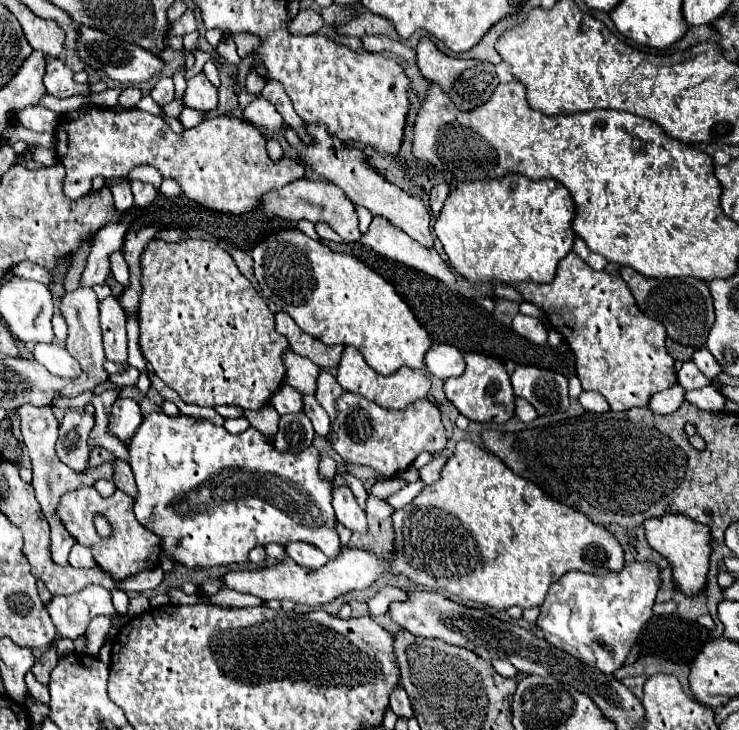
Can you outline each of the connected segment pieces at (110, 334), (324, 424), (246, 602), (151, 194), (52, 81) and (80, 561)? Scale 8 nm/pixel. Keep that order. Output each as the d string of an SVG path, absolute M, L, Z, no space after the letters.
M109 297L99 303L101 311L101 331L105 339L107 359L113 363L127 363L127 331L125 331L125 313L119 307L115 297Z
M303 393L303 413L311 419L317 435L321 435L321 437L329 435L329 417L327 417L325 409L317 403L317 399L309 393Z
M221 589L219 593L215 593L211 599L211 603L217 603L217 605L227 605L227 607L263 607L265 603L257 597L251 597L251 595L243 595L243 593L237 593L233 589Z
M131 181L131 191L135 197L135 205L139 205L139 207L151 205L159 193L159 189L155 185L143 183L143 181Z
M51 59L47 63L47 73L43 77L43 83L47 87L49 95L55 95L59 99L69 99L75 95L93 95L89 83L81 85L73 79L73 71L61 61L61 59Z
M75 543L73 549L71 549L71 555L69 555L69 563L73 567L89 569L89 567L95 565L95 559L93 559L93 555L91 555L91 551L87 547L81 547L79 543Z

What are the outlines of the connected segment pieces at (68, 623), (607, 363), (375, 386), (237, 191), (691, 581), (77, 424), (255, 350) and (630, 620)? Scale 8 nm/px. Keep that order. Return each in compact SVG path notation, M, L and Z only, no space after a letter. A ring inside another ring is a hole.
M85 587L69 597L53 597L45 605L59 637L77 639L85 633L93 617L117 615L111 601L111 591L105 587Z
M571 251L565 259L561 259L557 275L551 283L519 283L517 289L521 291L525 301L537 303L537 307L545 311L553 327L567 339L567 343L575 351L577 377L581 381L581 387L585 391L597 391L605 395L611 405L611 411L649 407L653 393L659 393L677 383L677 377L673 375L675 361L665 347L665 327L661 327L661 323L649 319L645 313L639 311L635 297L631 295L627 283L621 277L609 277L605 271L591 269L581 257Z
M345 347L341 363L337 367L337 381L343 389L351 391L351 393L359 393L369 401L375 401L377 405L381 405L383 409L389 411L405 411L407 407L411 407L417 399L427 397L429 389L431 389L431 381L425 375L425 371L421 369L409 369L409 367L401 367L399 371L395 371L389 377L377 375L361 357L361 353L355 347Z
M85 101L77 111L73 111L71 115L65 115L63 121L57 123L55 153L67 171L65 195L69 199L85 197L91 191L91 179L95 175L101 175L107 181L117 181L117 179L125 179L139 165L153 165L155 169L161 171L163 177L171 177L177 181L177 175L179 175L179 185L191 201L211 211L221 211L221 213L231 213L231 215L243 215L243 213L253 211L255 205L259 203L259 197L265 191L281 189L287 183L301 179L305 173L305 167L293 159L283 157L281 163L273 163L265 149L265 137L255 125L251 125L245 119L211 117L199 123L197 127L187 129L185 137L181 139L171 131L171 127L161 117L155 117L141 109L105 109L91 101Z
M671 513L671 515L649 519L643 523L643 527L645 527L645 535L647 535L649 545L671 563L677 587L687 595L697 593L707 581L709 557L713 553L713 549L711 549L713 537L709 535L709 527L697 523L681 513Z
M67 411L57 439L57 455L63 463L67 463L73 471L83 471L89 459L87 439L95 425L95 417L85 411Z
M187 237L185 243L169 247L167 243L157 243L157 239L153 239L141 257L141 267L143 295L139 311L139 345L143 355L151 361L155 375L191 405L235 405L241 409L259 409L267 405L273 391L283 383L285 367L281 353L289 343L277 333L275 315L255 287L239 273L231 255L211 241Z
M653 561L625 563L619 573L611 571L607 575L575 575L571 571L549 589L537 625L543 629L547 643L577 655L603 673L613 673L625 663L639 633L653 617L653 605L661 585L661 567ZM601 643L613 645L615 655L609 655Z

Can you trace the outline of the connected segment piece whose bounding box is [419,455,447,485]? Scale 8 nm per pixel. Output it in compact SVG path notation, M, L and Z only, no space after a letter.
M435 455L423 469L419 469L419 477L421 477L421 481L423 481L425 485L435 483L435 481L439 479L439 471L441 471L441 467L443 467L445 461L447 461L445 455Z

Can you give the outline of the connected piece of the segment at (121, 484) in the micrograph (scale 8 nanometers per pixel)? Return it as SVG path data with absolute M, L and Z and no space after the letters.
M115 459L115 479L113 483L117 485L117 489L125 491L127 495L131 495L133 499L137 497L137 485L135 485L135 477L133 471L127 463L123 463L121 459Z

